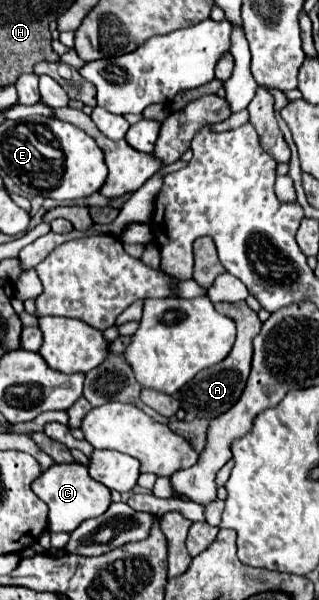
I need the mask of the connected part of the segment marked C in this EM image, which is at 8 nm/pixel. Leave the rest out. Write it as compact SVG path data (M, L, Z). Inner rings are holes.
M65 463L65 465L51 465L47 471L43 471L31 485L33 493L47 503L49 507L49 517L47 517L47 529L51 533L69 533L77 525L81 525L85 519L99 517L105 513L105 509L111 503L109 489L95 481L89 473L87 467L81 463Z

